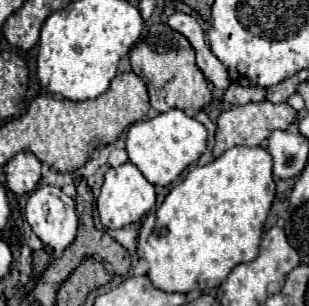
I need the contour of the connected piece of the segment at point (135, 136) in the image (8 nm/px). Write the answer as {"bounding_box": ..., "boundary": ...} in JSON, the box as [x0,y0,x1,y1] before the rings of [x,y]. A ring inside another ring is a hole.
{"bounding_box":[127,109,207,187],"boundary":[[[179,109],[159,113],[155,119],[133,123],[127,133],[129,161],[143,173],[143,177],[149,183],[163,187],[173,183],[191,163],[195,163],[203,155],[205,147],[207,147],[205,127],[193,117],[187,117]]]}

